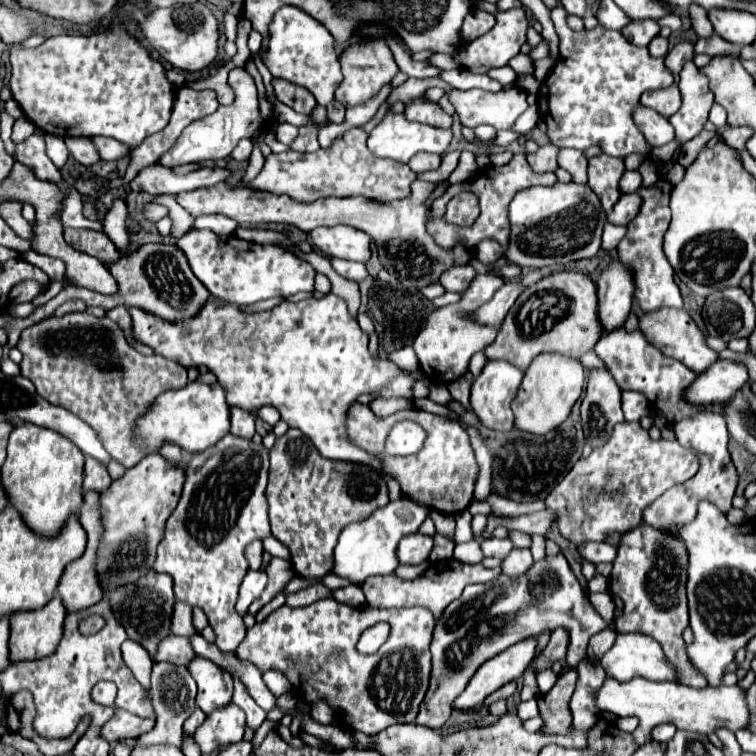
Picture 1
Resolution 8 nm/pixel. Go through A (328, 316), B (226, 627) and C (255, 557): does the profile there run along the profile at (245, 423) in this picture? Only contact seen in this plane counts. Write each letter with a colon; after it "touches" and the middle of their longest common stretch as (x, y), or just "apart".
A: touches (240, 407)
B: touches (240, 436)
C: apart

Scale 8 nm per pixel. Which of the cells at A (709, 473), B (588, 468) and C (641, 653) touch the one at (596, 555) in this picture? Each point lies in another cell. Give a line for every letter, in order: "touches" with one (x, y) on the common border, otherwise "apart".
A: apart
B: touches (592, 541)
C: apart

